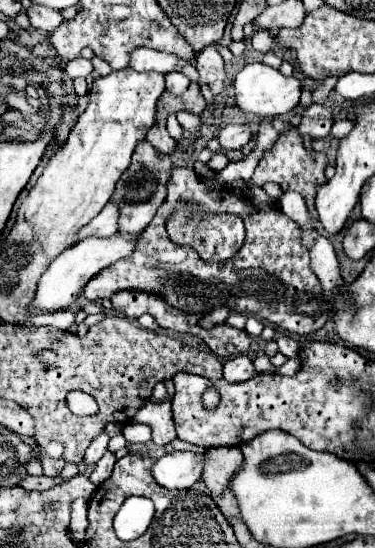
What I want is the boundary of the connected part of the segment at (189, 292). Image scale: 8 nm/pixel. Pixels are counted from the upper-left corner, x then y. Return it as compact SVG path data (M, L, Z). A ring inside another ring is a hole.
M173 169L173 177L167 185L169 195L165 199L165 203L159 207L157 215L153 217L151 225L143 231L143 237L139 239L139 245L135 247L135 253L123 261L117 261L115 265L103 269L101 273L97 273L85 287L83 287L83 297L89 301L97 301L97 299L109 299L115 291L123 291L123 289L139 289L139 291L147 291L147 293L155 293L161 295L163 299L167 299L169 305L187 311L187 313L203 313L209 309L215 309L219 305L227 305L233 311L239 309L241 313L251 313L251 315L259 315L263 321L273 323L285 331L297 333L297 335L309 335L319 331L327 319L329 319L329 305L321 293L321 283L317 279L317 275L311 271L309 267L309 251L301 245L301 231L297 227L295 221L291 221L287 215L283 215L279 209L255 209L253 203L249 199L237 197L231 191L209 191L203 181L195 175L193 169ZM197 201L203 209L211 211L211 213L235 213L243 219L245 223L245 231L247 231L247 239L241 245L241 249L227 261L221 263L205 263L199 259L199 255L191 249L191 247L181 247L171 243L171 239L167 237L165 231L165 223L167 217L173 213L173 203L193 203Z

